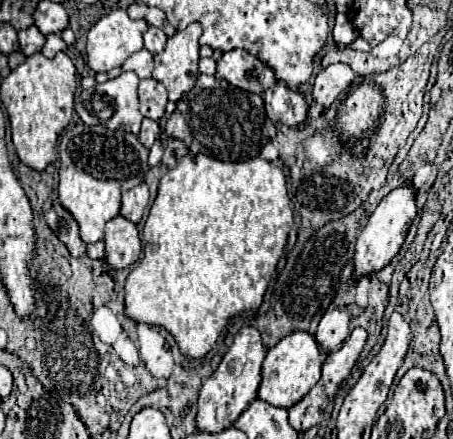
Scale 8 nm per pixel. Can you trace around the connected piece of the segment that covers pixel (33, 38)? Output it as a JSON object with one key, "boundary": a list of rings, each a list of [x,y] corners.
{"boundary":[[[31,25],[19,33],[19,45],[21,45],[21,51],[29,57],[41,51],[41,47],[45,45],[45,35],[41,35],[41,31],[35,25]]]}

